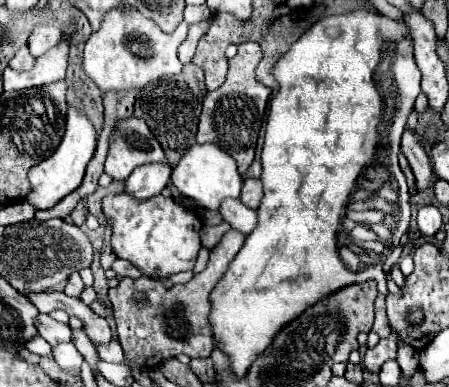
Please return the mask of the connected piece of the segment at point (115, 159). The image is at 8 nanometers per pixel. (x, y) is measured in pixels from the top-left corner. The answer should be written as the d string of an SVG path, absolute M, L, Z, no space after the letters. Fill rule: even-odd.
M132 116L118 124L104 164L106 174L114 180L126 180L136 166L150 162L164 162L164 152L144 120Z

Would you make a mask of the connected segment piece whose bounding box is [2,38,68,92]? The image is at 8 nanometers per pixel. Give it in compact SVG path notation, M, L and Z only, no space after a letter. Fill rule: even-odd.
M62 38L58 48L36 58L36 64L32 66L32 70L18 72L18 70L6 68L2 72L4 90L8 90L8 92L10 90L24 90L24 88L46 86L46 84L64 80L66 60L68 60L68 44L66 44L66 38Z

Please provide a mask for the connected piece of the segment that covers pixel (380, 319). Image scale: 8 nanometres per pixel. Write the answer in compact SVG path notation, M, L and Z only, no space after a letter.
M380 294L374 302L374 308L376 308L376 320L374 320L374 332L380 336L380 338L388 338L392 328L388 324L388 316L386 316L386 306L384 306L384 296Z

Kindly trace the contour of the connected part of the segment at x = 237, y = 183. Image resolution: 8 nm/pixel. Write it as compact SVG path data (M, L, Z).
M194 144L184 154L184 160L180 160L180 164L172 170L172 184L180 190L180 194L210 212L218 212L222 200L226 198L240 198L242 182L244 180L236 170L236 162L224 150L216 148L216 144Z

